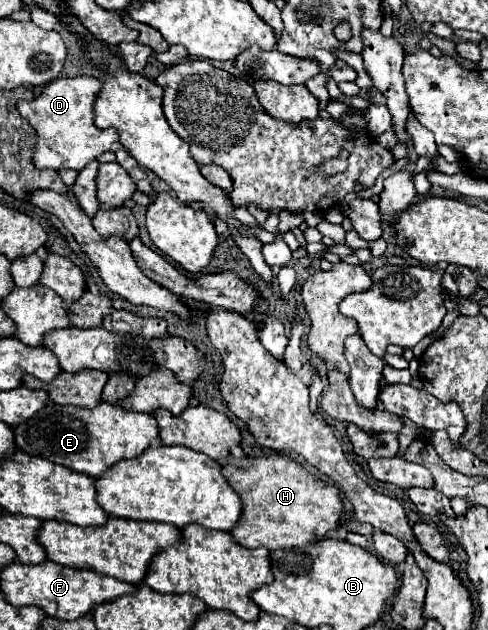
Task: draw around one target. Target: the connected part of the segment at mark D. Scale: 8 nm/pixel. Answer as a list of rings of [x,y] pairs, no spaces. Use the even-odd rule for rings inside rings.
[[[74,77],[74,79],[56,79],[52,83],[48,83],[42,93],[32,99],[32,101],[20,101],[16,103],[18,113],[34,127],[36,131],[36,147],[32,153],[32,163],[38,169],[82,169],[86,163],[90,163],[92,159],[96,159],[98,155],[110,151],[116,143],[118,143],[118,133],[116,129],[98,129],[94,125],[94,101],[96,101],[96,93],[100,91],[102,81],[94,79],[94,77]]]

